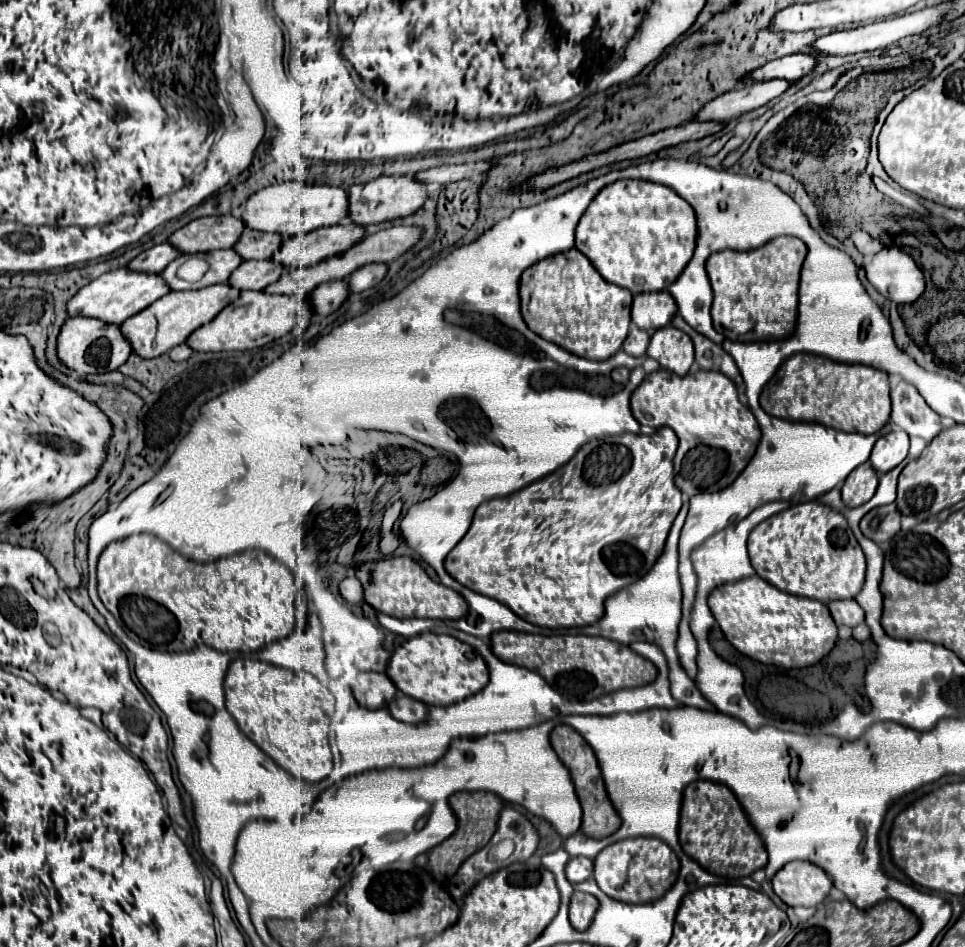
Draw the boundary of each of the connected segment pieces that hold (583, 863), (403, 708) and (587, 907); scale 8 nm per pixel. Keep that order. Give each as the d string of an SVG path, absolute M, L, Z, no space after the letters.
M570 858L566 864L566 878L570 884L580 884L592 876L590 858Z
M396 696L390 704L388 704L390 714L400 720L400 722L422 722L426 718L426 704L422 704L420 700L414 700L410 696Z
M574 892L572 902L570 902L570 924L574 930L586 930L598 910L598 900L592 894L584 892Z

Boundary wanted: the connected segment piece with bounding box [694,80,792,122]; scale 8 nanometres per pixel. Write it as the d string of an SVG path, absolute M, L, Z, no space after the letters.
M756 82L752 86L736 86L734 90L710 100L694 116L694 122L730 122L750 110L778 98L792 82Z

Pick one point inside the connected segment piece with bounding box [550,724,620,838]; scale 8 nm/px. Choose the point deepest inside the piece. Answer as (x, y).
(599, 819)

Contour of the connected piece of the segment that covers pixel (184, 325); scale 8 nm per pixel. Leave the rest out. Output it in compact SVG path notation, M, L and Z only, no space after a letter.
M216 284L194 292L168 292L152 302L152 306L148 306L146 310L120 324L120 332L140 358L158 358L170 352L174 346L182 344L196 328L208 324L224 306L234 302L238 294L240 292L228 284Z

